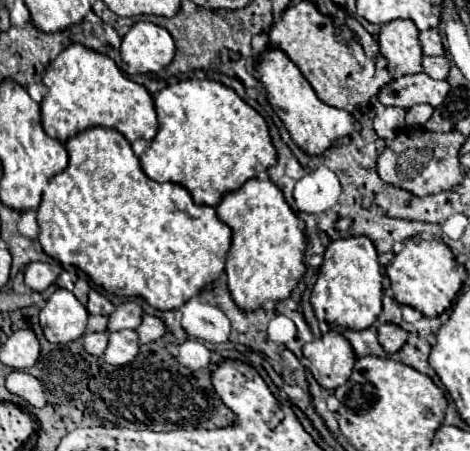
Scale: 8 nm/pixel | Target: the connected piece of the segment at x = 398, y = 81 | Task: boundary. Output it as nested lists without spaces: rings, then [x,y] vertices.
[[[410,74],[390,80],[384,88],[378,92],[378,102],[384,106],[396,106],[396,108],[410,108],[414,104],[430,104],[440,106],[442,100],[448,96],[450,84],[446,80],[434,80],[428,74]]]

